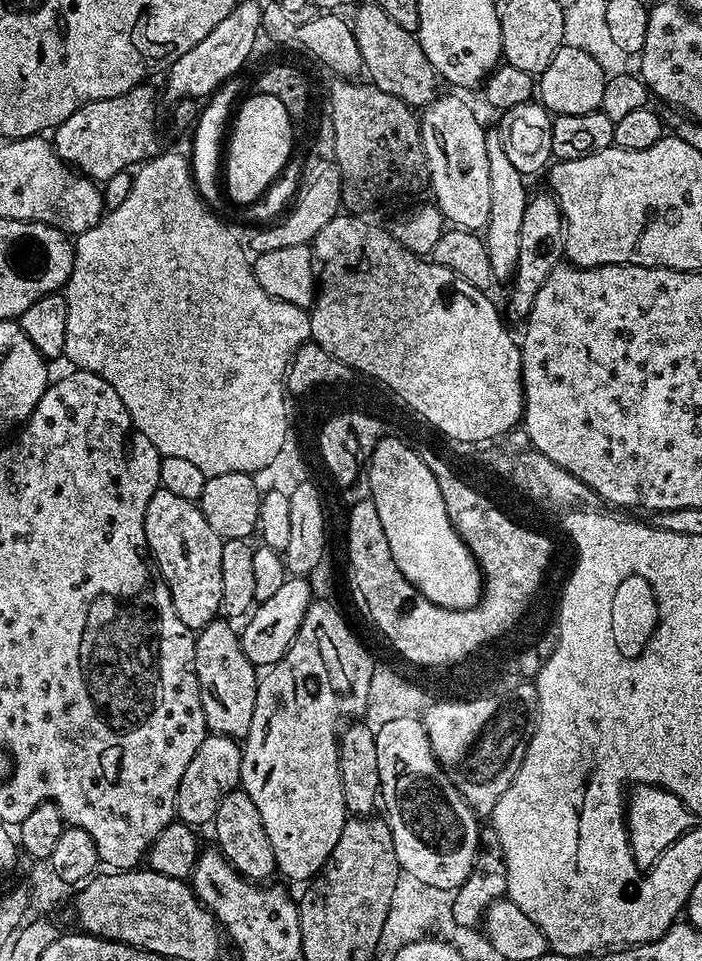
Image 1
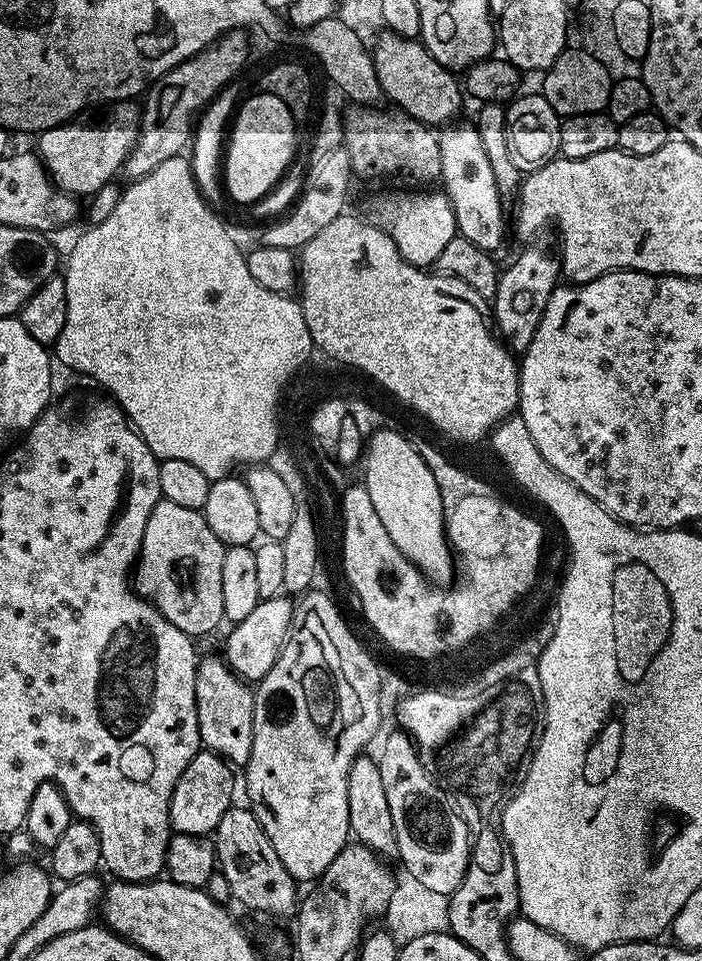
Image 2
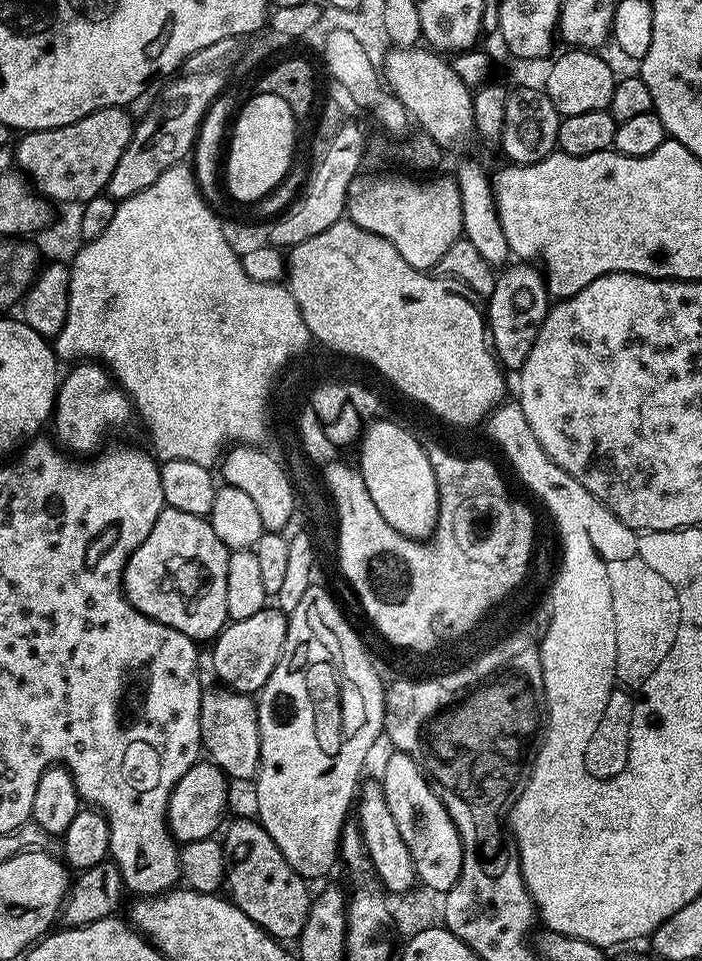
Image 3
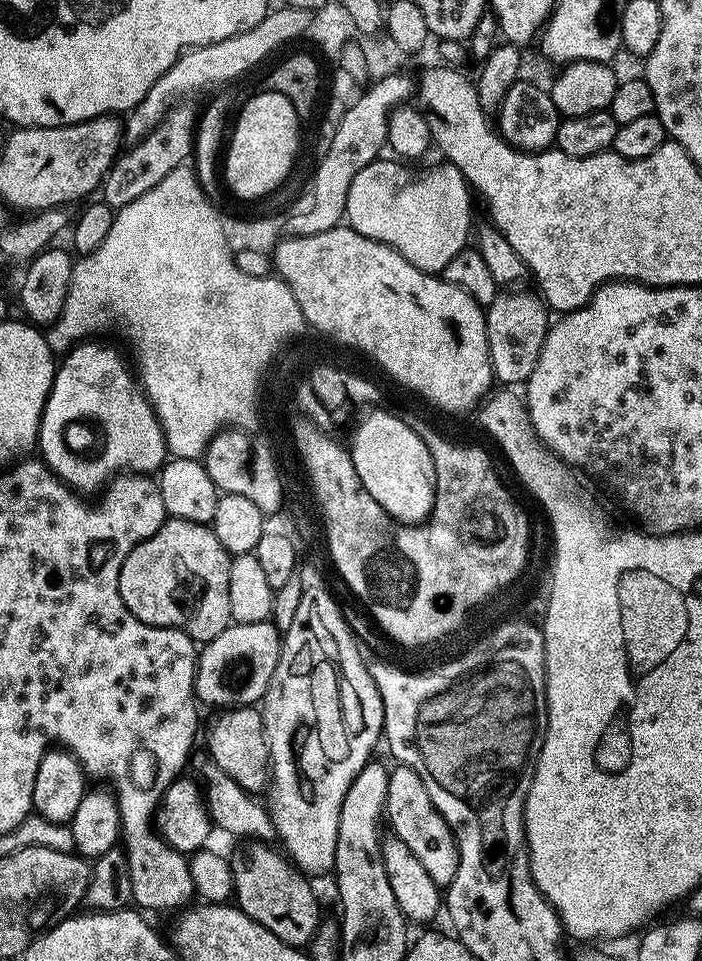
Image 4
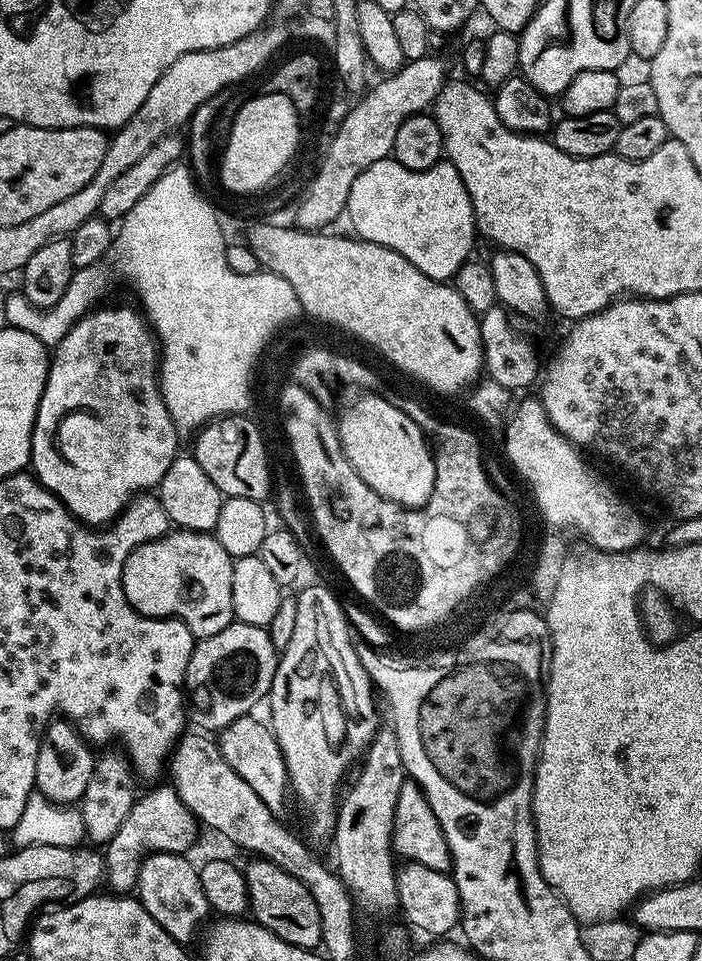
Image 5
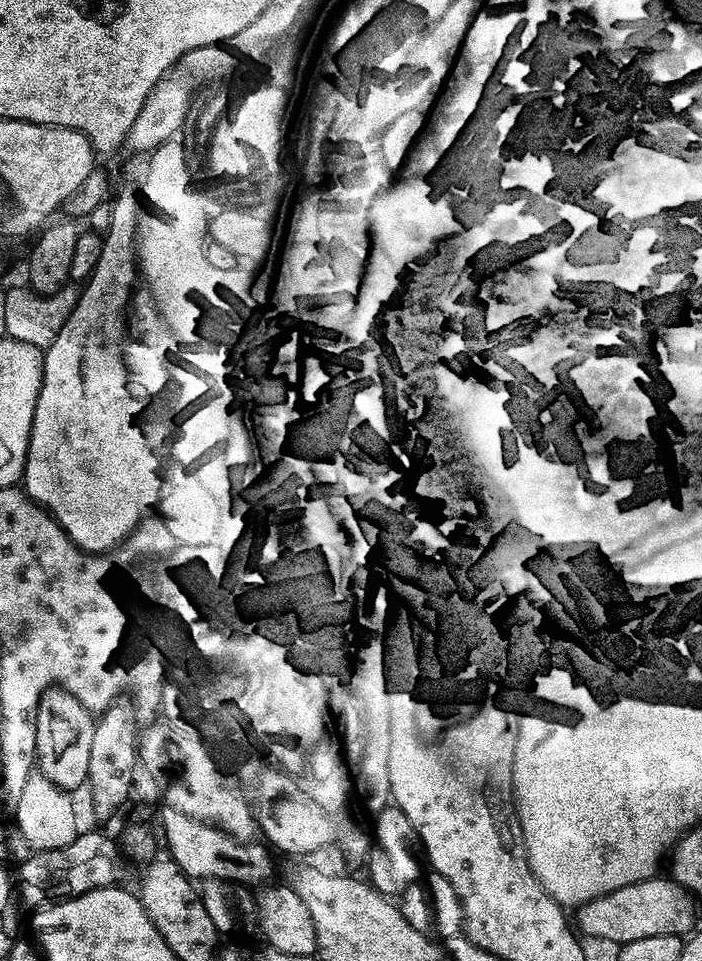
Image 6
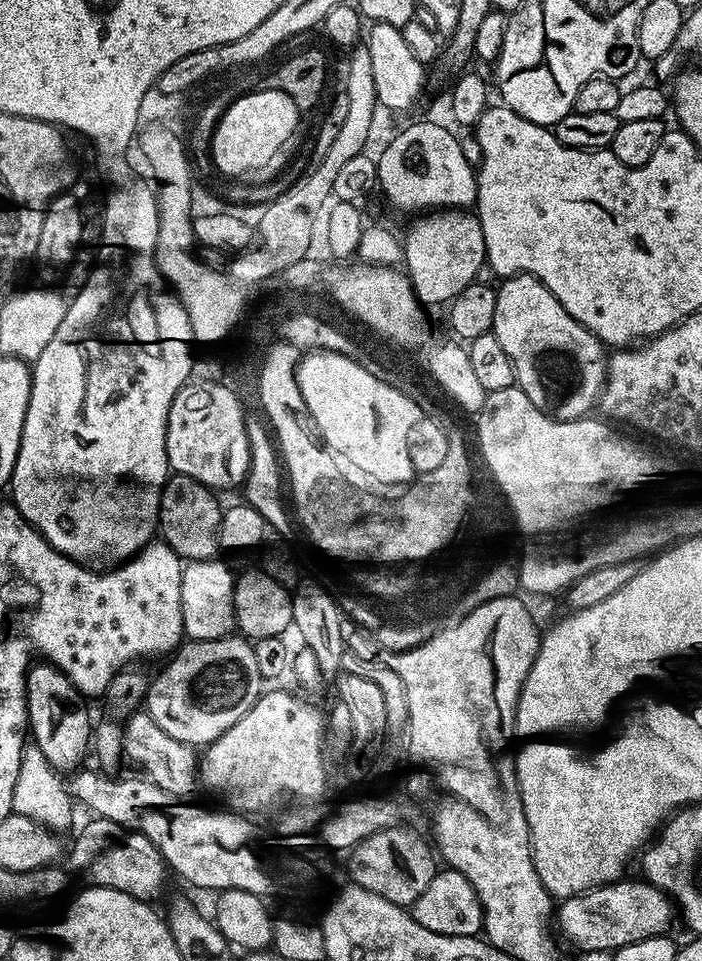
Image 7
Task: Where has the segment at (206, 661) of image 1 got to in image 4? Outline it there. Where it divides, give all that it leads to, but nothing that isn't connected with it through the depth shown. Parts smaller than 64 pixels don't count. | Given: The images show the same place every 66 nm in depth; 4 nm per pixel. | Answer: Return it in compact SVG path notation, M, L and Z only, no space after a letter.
M256 706L226 708L208 728L208 752L219 771L225 772L249 794L263 793L270 784L268 743L264 733L264 717Z

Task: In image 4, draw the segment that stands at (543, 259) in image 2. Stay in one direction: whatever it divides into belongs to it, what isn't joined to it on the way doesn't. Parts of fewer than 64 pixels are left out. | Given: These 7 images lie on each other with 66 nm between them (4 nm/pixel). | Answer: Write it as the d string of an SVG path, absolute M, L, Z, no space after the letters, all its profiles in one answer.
M504 290L497 294L494 302L487 304L484 317L492 375L504 386L520 386L527 382L550 327L549 309L535 291L512 291L516 290Z

